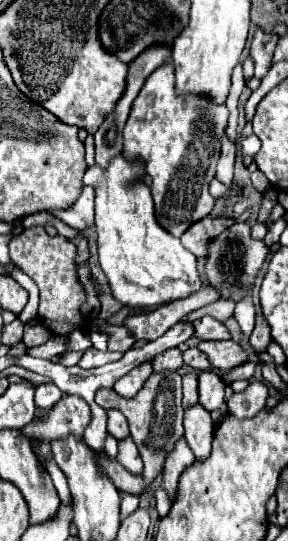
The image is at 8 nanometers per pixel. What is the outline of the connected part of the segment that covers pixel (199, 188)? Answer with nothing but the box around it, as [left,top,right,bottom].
[124,63,228,237]

